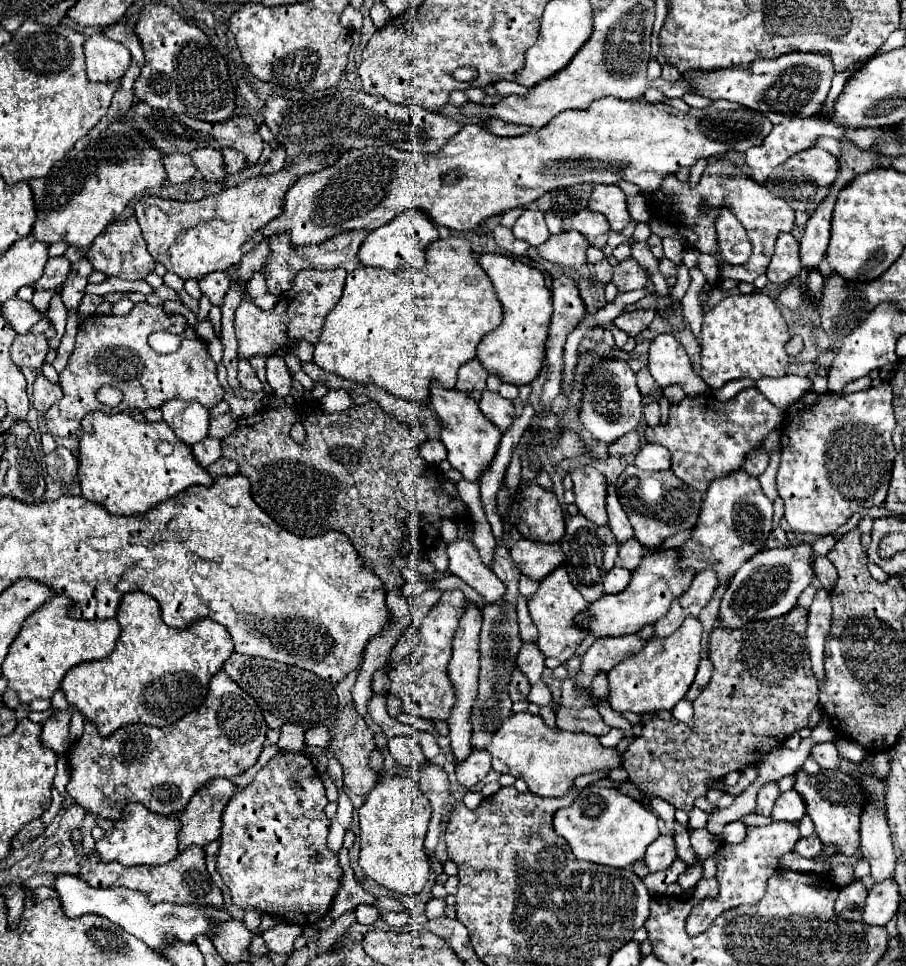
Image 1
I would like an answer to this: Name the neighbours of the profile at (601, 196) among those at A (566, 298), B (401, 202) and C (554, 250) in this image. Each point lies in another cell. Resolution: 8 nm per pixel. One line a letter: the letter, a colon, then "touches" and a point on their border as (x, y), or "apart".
A: apart
B: touches (605, 184)
C: apart

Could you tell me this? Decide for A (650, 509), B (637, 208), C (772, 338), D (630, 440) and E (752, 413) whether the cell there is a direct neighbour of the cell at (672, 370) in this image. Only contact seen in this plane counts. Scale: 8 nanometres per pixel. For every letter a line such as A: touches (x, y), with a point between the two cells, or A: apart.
A: apart
B: apart
C: touches (704, 382)
D: apart
E: touches (698, 396)

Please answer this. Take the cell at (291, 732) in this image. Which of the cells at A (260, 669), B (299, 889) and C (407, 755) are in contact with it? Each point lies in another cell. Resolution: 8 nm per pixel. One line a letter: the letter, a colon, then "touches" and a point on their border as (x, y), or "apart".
A: touches (293, 724)
B: touches (292, 751)
C: apart

